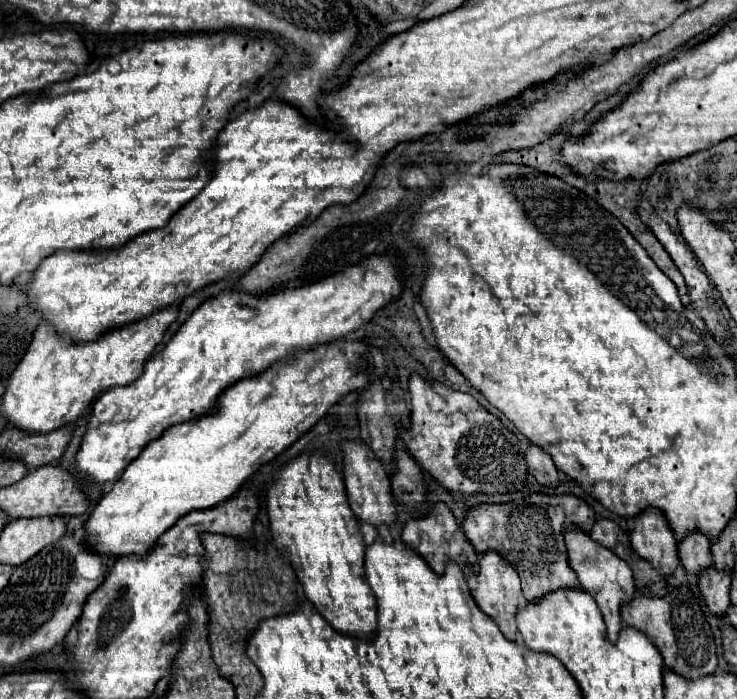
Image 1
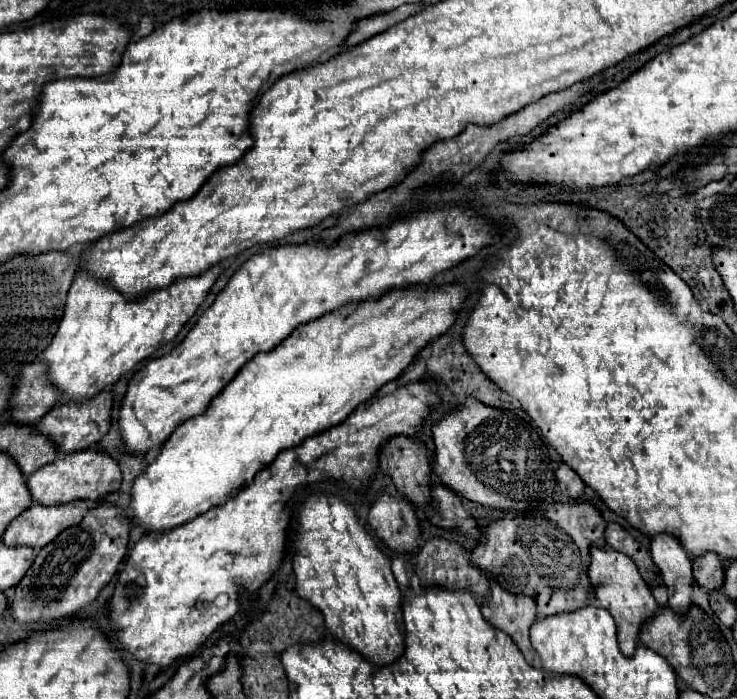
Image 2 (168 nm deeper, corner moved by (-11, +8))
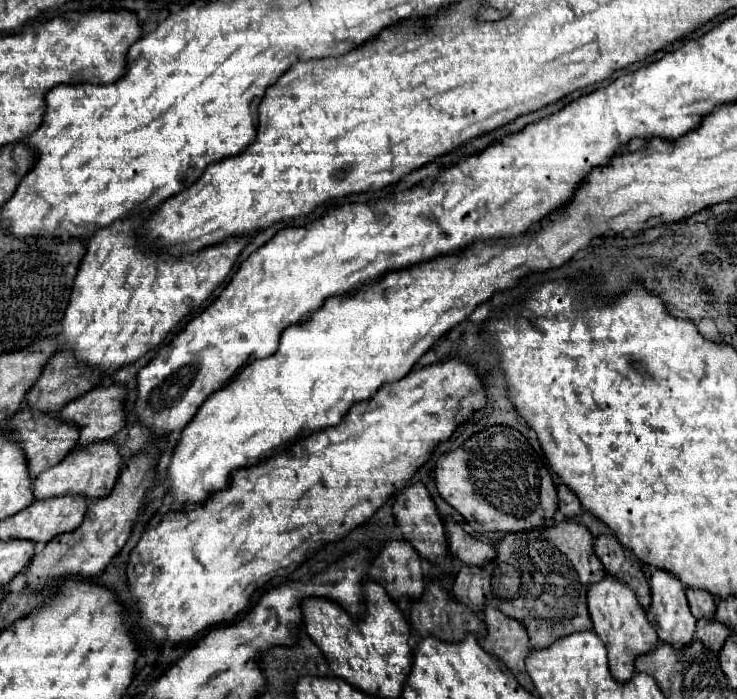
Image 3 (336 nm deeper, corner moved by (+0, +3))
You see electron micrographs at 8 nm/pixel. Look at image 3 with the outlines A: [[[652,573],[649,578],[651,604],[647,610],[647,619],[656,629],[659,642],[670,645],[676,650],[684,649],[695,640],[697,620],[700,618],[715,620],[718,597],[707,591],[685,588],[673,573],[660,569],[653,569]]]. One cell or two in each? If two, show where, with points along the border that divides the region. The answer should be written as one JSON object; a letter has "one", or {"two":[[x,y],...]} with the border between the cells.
{"A":{"two":[[686,588],[685,597],[688,608],[697,619]]}}

